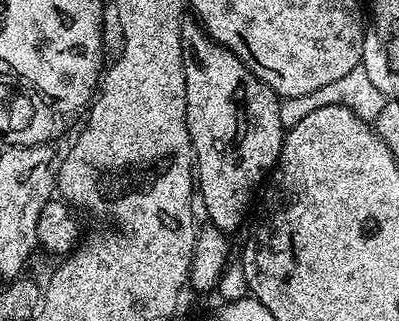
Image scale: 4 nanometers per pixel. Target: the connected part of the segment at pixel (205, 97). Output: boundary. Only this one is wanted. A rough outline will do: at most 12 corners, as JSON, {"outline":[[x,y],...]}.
{"outline":[[184,20],[197,193],[231,235],[279,161],[281,98]]}

